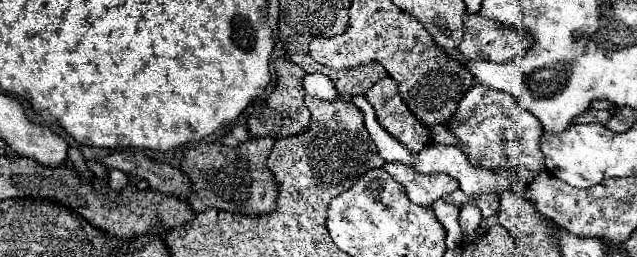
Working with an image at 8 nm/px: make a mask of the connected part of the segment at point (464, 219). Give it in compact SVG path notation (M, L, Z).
M464 204L464 208L460 208L460 220L458 222L460 222L464 236L474 236L476 230L480 228L480 220L482 220L482 214L476 206Z

